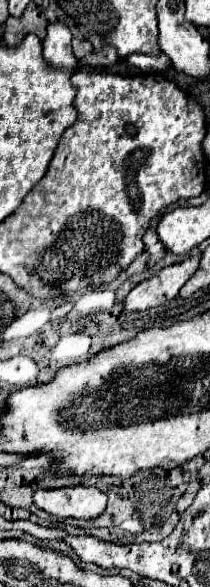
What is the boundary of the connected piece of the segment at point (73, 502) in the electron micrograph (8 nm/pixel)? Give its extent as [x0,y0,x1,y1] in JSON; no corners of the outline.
[34,487,106,519]

